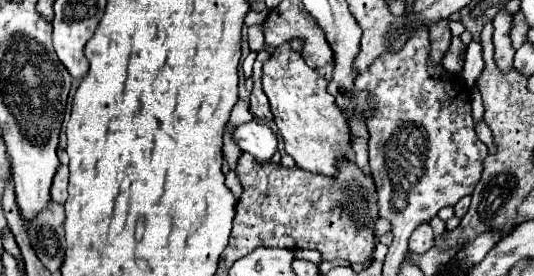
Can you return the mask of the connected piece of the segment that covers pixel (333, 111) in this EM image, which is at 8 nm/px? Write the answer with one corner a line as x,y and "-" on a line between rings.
281,45
263,67
263,91
269,97
273,121
283,135
285,151
295,159
297,167
335,177
339,165
345,161
345,151
351,147
351,131
343,111
327,91
327,81
305,65
301,53
291,51
289,45

